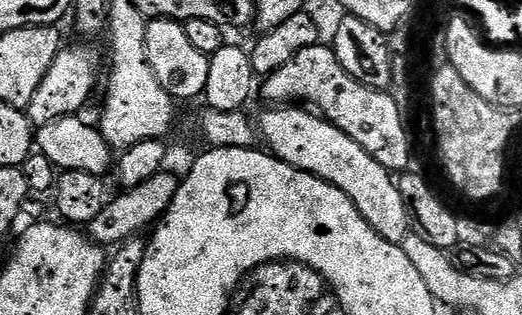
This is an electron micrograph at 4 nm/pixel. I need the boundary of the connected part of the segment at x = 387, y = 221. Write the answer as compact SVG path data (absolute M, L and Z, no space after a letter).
M293 103L284 107L269 107L261 121L259 117L259 133L263 141L269 144L266 146L273 156L305 173L322 177L346 193L375 232L382 235L401 235L406 232L405 200L394 174L383 168L370 153L359 147L359 143L355 143L355 139L339 131L339 127L325 120L320 113Z

